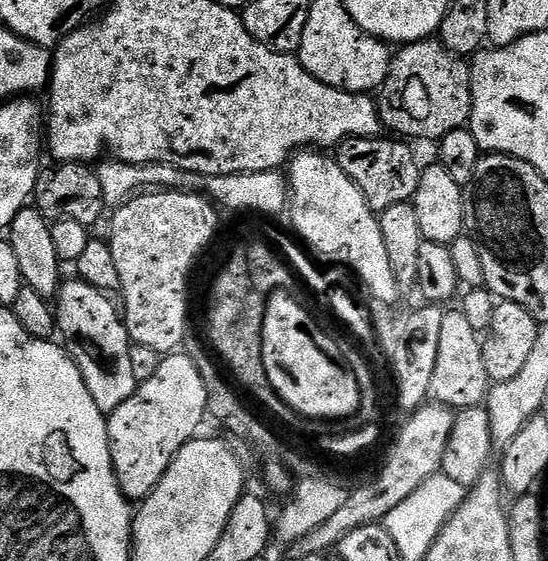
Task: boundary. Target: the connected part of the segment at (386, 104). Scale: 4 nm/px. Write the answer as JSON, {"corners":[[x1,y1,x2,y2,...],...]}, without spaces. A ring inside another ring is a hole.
{"corners":[[439,41,412,43,400,51,403,52,392,58,391,72,377,95,382,126,391,130,388,132,408,140,434,141,442,141,449,133,466,128,471,122,473,105,471,63,454,55]]}

